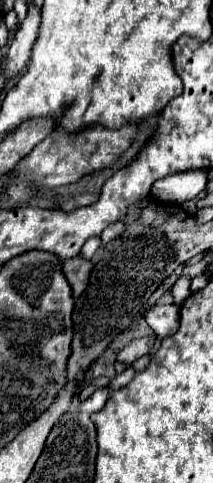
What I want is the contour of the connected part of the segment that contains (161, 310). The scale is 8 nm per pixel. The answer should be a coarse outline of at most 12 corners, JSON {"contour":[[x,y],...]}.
{"contour":[[157,304],[145,322],[159,338],[179,326],[175,304]]}

